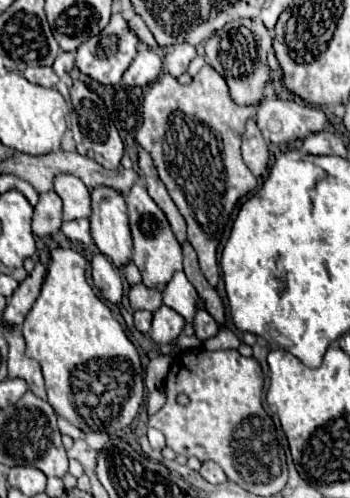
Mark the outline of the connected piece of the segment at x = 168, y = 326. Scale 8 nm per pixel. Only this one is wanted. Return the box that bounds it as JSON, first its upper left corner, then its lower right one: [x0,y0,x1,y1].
[151,305,183,343]

